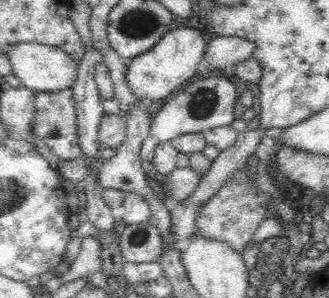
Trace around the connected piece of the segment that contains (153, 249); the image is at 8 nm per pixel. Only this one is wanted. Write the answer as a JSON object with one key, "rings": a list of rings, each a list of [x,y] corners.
{"rings":[[[152,216],[145,223],[127,223],[118,239],[118,244],[124,261],[128,263],[159,262],[164,251],[163,238]]]}

